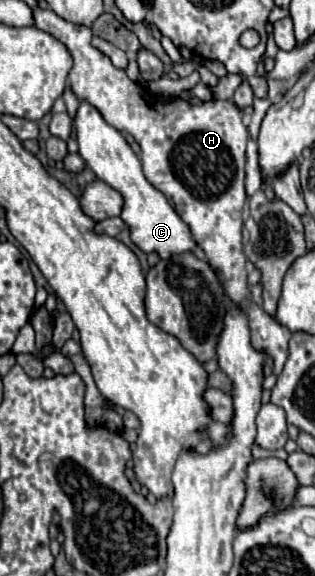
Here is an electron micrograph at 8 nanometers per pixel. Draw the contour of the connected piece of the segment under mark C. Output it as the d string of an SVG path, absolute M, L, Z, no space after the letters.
M80 103L74 123L76 123L76 139L80 145L78 151L80 157L86 161L86 165L94 171L94 175L100 181L108 183L124 199L120 219L128 225L132 243L140 247L146 255L156 253L160 259L170 259L172 255L180 255L180 253L194 253L196 241L192 237L190 227L174 211L168 199L144 177L138 155L130 149L130 145L120 135L120 131L108 125L102 119L102 115L88 103Z

